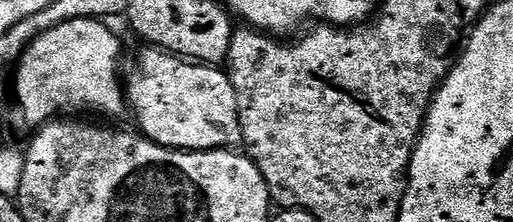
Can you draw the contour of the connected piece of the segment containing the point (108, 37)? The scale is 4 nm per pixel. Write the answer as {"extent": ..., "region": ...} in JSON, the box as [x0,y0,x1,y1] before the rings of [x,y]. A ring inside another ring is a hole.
{"extent":[16,18,126,130],"region":[[[100,18],[67,20],[57,28],[51,28],[35,36],[24,51],[16,71],[16,120],[31,130],[39,129],[61,114],[76,114],[80,107],[93,108],[108,116],[120,116],[126,108],[126,88],[122,83],[120,68],[120,40]]]}

